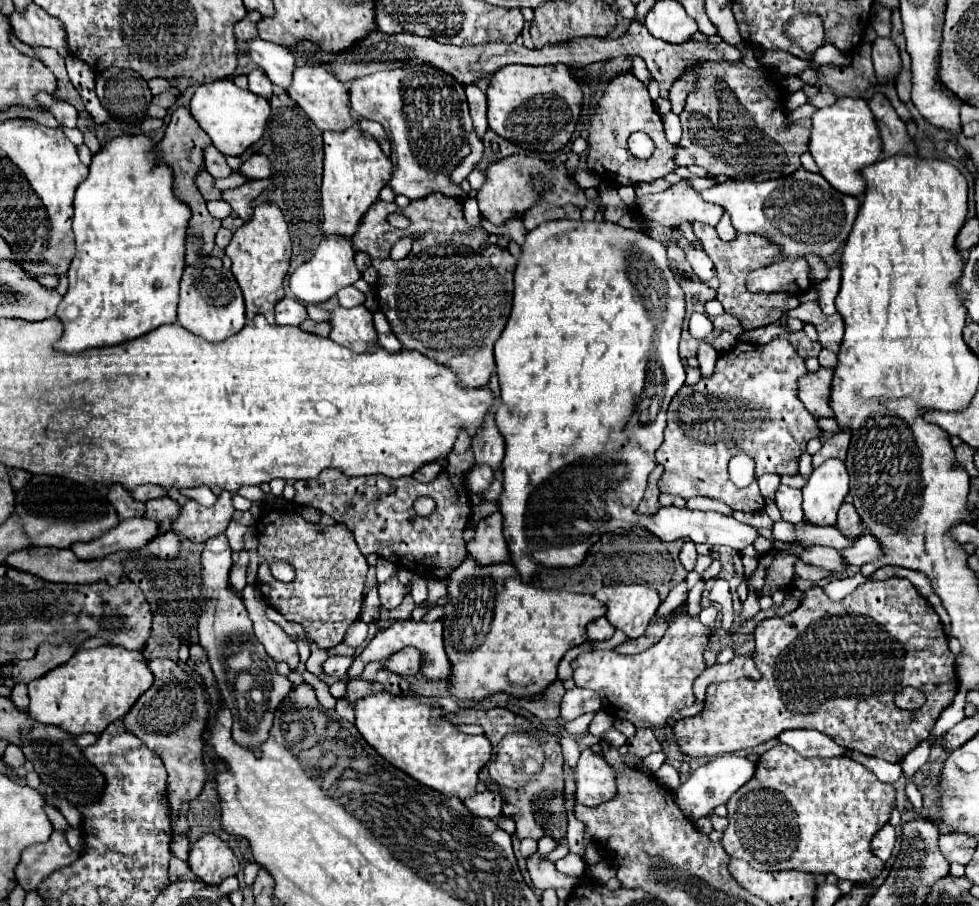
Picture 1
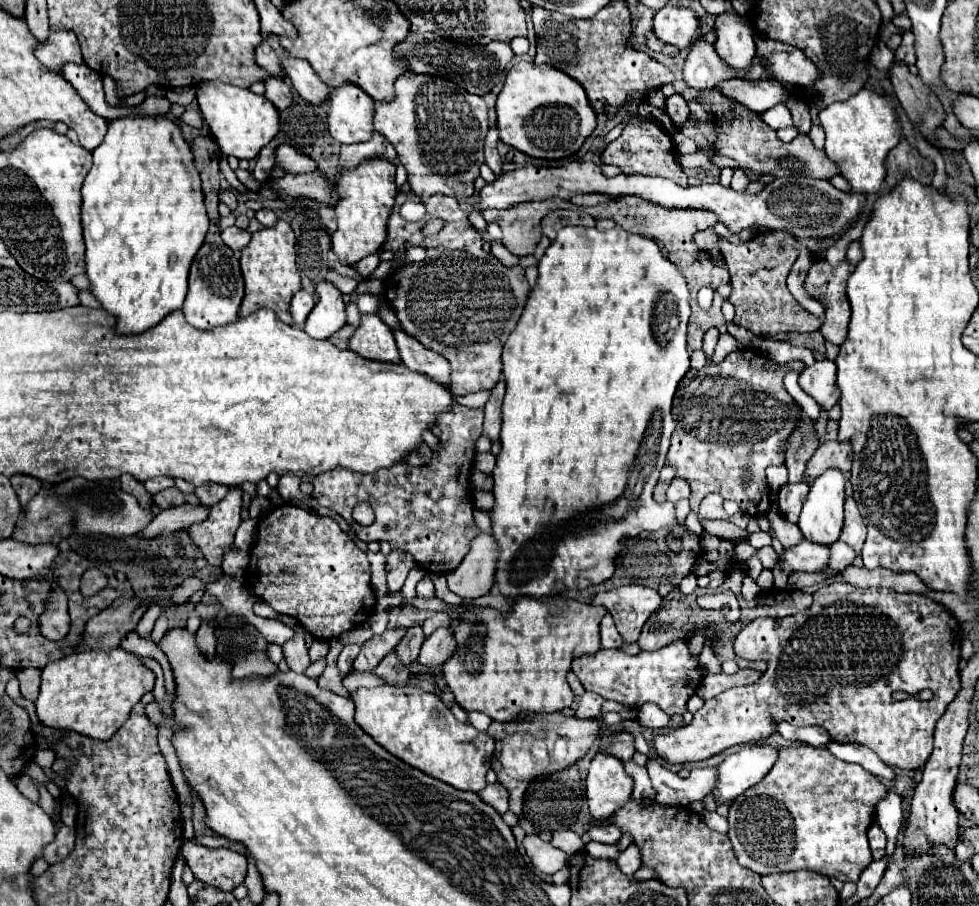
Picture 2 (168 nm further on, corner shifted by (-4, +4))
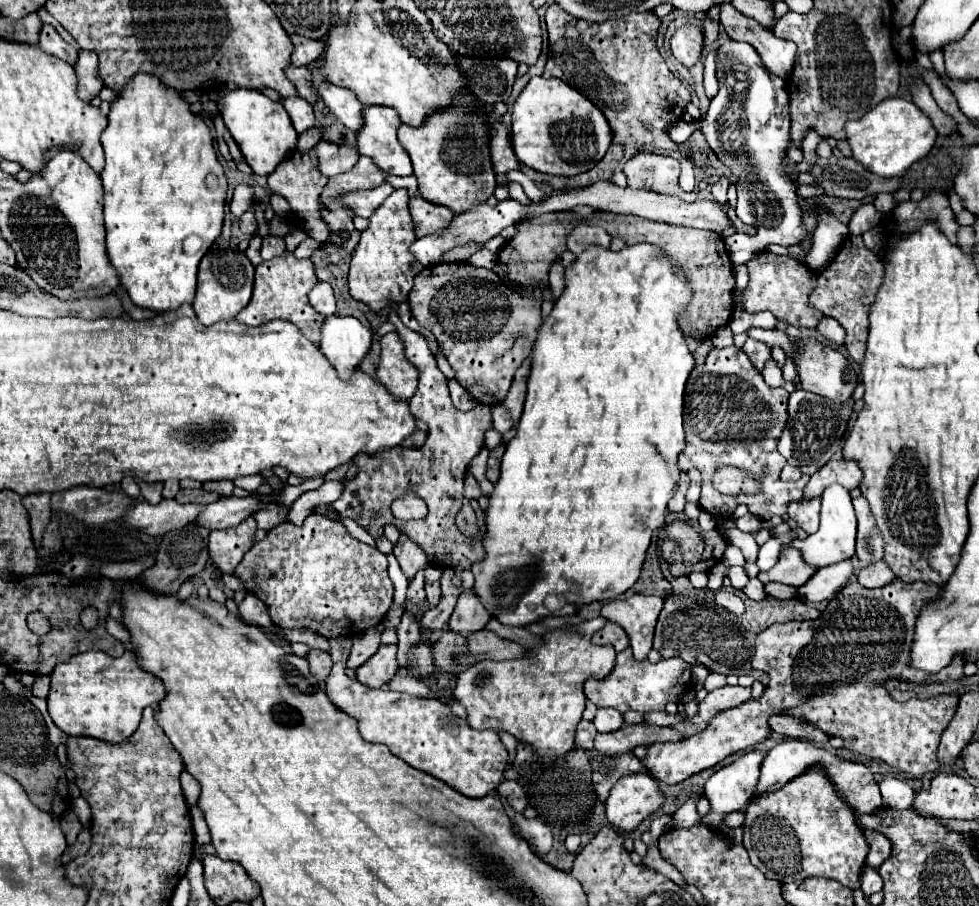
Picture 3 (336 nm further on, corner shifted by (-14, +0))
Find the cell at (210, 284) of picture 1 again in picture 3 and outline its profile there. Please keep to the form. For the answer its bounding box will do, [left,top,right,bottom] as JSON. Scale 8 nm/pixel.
[193,233,255,327]

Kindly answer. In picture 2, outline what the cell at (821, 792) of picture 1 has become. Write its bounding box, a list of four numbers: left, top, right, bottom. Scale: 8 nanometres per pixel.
[729,747,887,883]

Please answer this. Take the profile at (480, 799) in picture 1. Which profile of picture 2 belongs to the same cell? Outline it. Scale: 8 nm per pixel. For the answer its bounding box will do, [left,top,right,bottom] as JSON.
[479,783,509,815]

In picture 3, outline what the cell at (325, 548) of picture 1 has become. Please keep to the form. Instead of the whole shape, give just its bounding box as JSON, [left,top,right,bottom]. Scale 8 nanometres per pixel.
[235,513,393,639]

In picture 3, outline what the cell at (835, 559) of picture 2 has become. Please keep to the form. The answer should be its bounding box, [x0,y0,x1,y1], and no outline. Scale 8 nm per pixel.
[799,559,853,603]

